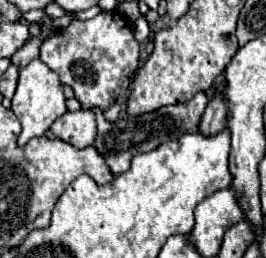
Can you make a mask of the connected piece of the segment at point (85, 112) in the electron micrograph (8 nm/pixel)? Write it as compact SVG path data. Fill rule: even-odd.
M81 109L81 111L67 111L65 115L61 115L53 125L51 131L63 139L65 143L71 143L77 149L89 147L93 145L95 137L97 137L97 123L95 123L95 115L89 109Z

